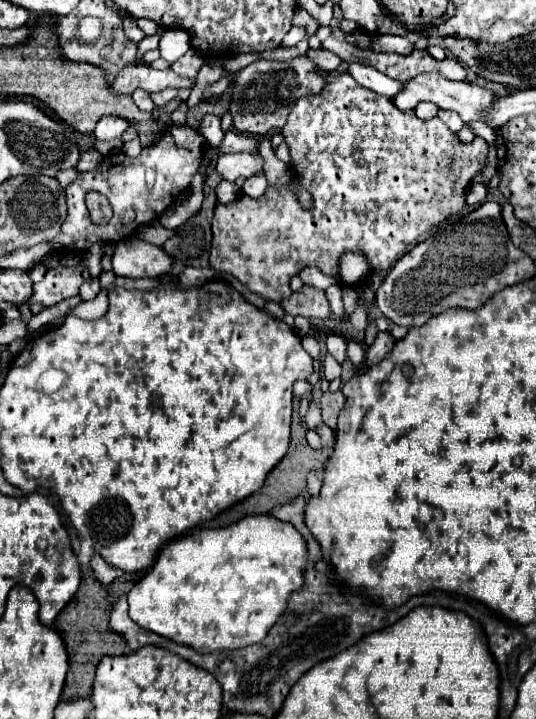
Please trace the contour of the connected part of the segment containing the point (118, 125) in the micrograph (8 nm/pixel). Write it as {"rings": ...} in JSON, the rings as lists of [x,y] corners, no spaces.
{"rings":[[[104,115],[96,129],[94,135],[98,141],[114,141],[118,137],[122,137],[122,133],[128,129],[128,121],[124,121],[122,117],[114,117],[114,115]]]}

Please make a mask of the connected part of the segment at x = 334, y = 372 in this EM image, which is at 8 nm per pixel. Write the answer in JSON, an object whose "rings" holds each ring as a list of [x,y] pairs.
{"rings":[[[326,355],[326,357],[324,357],[324,361],[322,361],[322,369],[324,369],[324,377],[326,377],[328,381],[340,377],[340,363],[338,363],[332,355]]]}

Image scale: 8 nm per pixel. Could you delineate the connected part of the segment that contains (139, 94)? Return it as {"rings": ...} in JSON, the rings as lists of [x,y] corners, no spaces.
{"rings":[[[136,89],[136,91],[132,93],[132,97],[134,97],[134,103],[138,103],[138,107],[140,107],[142,111],[152,111],[152,109],[154,109],[154,101],[152,101],[152,97],[150,97],[148,91]]]}

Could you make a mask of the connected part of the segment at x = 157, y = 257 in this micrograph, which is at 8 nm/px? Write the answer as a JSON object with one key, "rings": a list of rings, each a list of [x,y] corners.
{"rings":[[[126,239],[120,241],[114,249],[112,257],[112,271],[124,277],[160,277],[168,273],[172,267],[172,257],[164,253],[162,247],[140,241],[140,239]]]}

